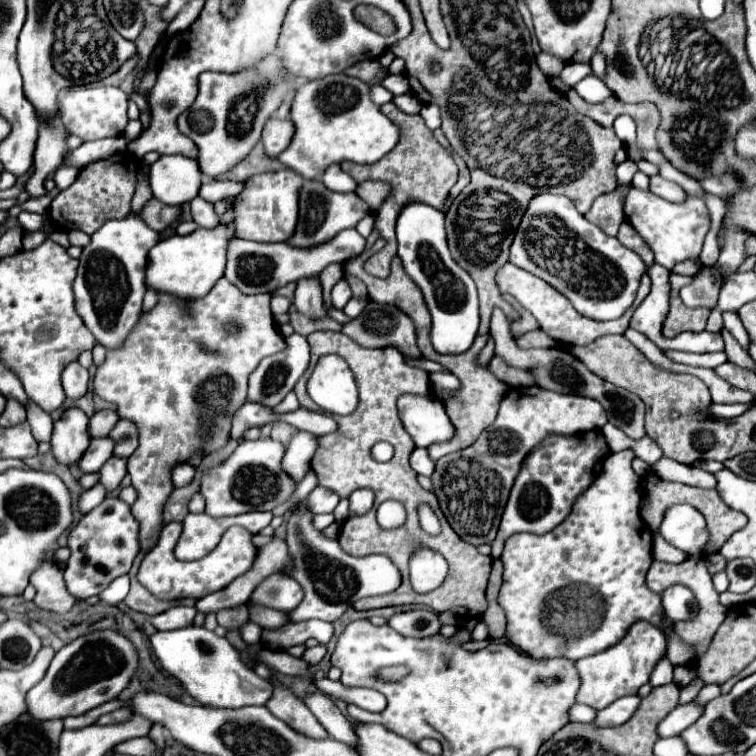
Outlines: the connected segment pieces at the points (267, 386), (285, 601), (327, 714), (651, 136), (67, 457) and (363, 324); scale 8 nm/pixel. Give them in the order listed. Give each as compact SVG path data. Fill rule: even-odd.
M294 332L292 336L286 338L286 344L288 344L288 348L284 352L264 358L260 362L260 366L250 374L250 388L248 388L248 400L250 402L256 402L256 404L262 404L262 406L268 406L268 408L276 408L284 400L284 396L296 386L298 378L308 368L310 348L308 348L306 336Z
M272 574L254 590L250 600L288 612L300 604L302 596L304 596L304 592L296 580L292 580L284 574Z
M312 692L304 696L304 704L310 708L310 712L318 718L318 722L328 730L328 734L334 740L340 740L348 746L356 744L356 734L348 718L338 710L338 706L326 696L324 692Z
M610 98L604 102L604 110L612 112L614 116L618 114L630 114L638 126L638 144L628 148L628 156L640 158L640 146L642 148L656 148L656 130L660 126L660 112L654 104L624 104L618 98Z
M68 408L64 412L64 420L54 422L54 434L52 434L52 454L60 464L72 466L76 464L86 448L90 446L90 434L88 434L90 418L78 410Z
M370 302L366 306L366 310L352 320L350 324L342 326L342 332L346 336L350 336L356 344L366 346L366 348L378 348L378 346L396 346L404 356L412 356L412 358L420 358L420 350L416 346L416 324L412 322L412 318L408 314L404 314L400 308L392 306L392 304L378 304L378 302Z

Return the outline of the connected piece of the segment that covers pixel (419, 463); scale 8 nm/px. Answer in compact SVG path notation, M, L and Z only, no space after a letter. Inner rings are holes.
M414 448L414 452L410 454L410 466L414 468L416 474L422 476L430 476L434 472L434 462L430 460L426 448Z

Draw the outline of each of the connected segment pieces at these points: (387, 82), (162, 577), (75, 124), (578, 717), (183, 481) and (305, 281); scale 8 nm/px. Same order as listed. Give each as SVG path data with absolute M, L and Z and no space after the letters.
M388 74L384 80L382 80L382 86L388 88L392 94L406 94L410 92L410 86L408 86L408 80L404 74Z
M168 522L160 532L158 546L150 554L144 556L140 570L138 570L140 584L146 586L160 600L186 598L186 596L202 598L214 590L220 590L220 588L228 586L234 578L244 574L252 566L252 560L256 556L256 546L250 542L252 534L248 530L244 530L242 526L228 528L226 534L222 534L218 546L208 556L204 556L202 560L194 560L194 562L176 560L174 546L178 542L178 536L180 536L178 522Z
M99 83L71 86L60 96L62 124L85 141L95 141L108 136L122 136L128 124L126 102L128 96L119 87L102 86Z
M576 704L572 710L570 710L570 718L572 722L592 722L596 720L596 710L590 708L590 706L584 706L584 704Z
M188 463L180 464L172 470L172 482L175 488L187 486L195 476L195 468Z
M300 278L294 306L300 314L306 314L310 318L322 318L326 316L326 310L322 306L322 284L320 278Z

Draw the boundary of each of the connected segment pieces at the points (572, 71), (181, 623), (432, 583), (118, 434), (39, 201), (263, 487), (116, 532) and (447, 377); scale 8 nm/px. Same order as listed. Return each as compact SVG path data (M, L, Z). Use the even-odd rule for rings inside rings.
M570 62L566 64L566 68L562 70L560 78L568 84L568 86L574 86L576 82L580 82L582 78L590 76L592 74L592 66L590 64L578 64L578 62Z
M174 606L158 616L152 616L150 622L156 626L156 630L176 630L190 626L194 616L196 616L194 606Z
M420 548L410 560L410 582L412 588L420 594L438 588L444 582L446 572L448 572L446 560L428 548Z
M120 420L110 432L110 438L116 440L116 456L130 456L138 448L138 428L132 420Z
M45 194L44 196L38 198L30 198L21 205L16 205L12 210L10 210L10 216L18 216L21 211L28 211L37 214L45 214L50 208L52 199Z
M272 438L244 440L226 462L208 470L202 476L200 492L206 498L206 514L220 518L220 516L236 516L254 510L264 512L292 498L296 490L296 482L282 470L284 452L286 446Z
M106 496L106 500L88 512L68 534L70 560L64 570L64 580L68 592L86 600L90 596L98 596L114 578L128 574L136 554L140 552L138 544L138 522L130 514L130 506L120 498Z
M448 371L431 373L429 379L432 390L436 394L445 389L456 390L460 386L458 378Z

